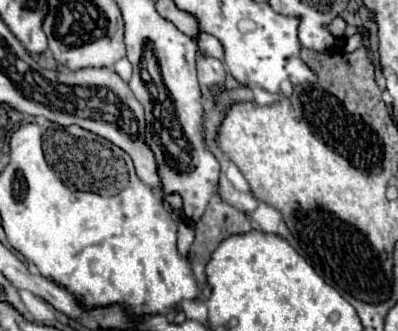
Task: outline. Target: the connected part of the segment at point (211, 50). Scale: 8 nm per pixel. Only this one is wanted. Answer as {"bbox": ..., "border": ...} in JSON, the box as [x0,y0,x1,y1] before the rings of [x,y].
{"bbox":[197,34,223,60],"border":[[[199,34],[197,38],[197,46],[205,56],[213,56],[217,60],[223,60],[223,48],[219,44],[219,40],[215,40],[215,36],[207,36],[207,34]]]}

